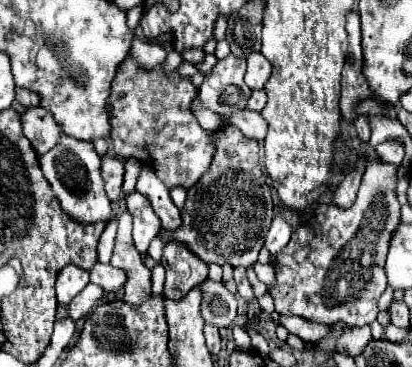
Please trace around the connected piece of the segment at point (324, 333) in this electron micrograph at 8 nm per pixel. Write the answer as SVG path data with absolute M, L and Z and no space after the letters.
M280 317L280 319L282 319L282 325L290 333L298 335L304 343L312 343L312 345L316 345L322 339L326 339L330 335L330 331L332 331L330 325L312 323L312 321L306 321L302 317Z

